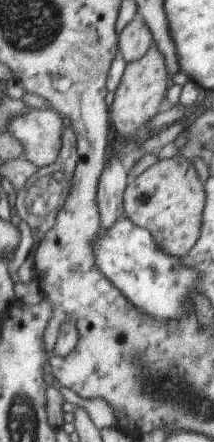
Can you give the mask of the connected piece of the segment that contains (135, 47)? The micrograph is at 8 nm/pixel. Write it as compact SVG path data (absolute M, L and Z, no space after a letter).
M134 17L119 34L119 52L125 62L143 58L154 44L154 35L141 17Z

